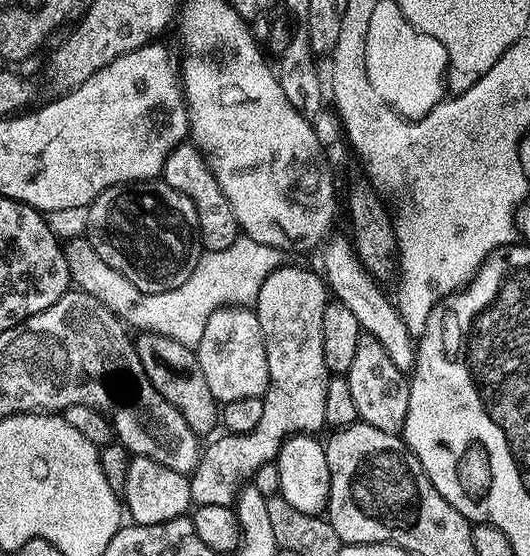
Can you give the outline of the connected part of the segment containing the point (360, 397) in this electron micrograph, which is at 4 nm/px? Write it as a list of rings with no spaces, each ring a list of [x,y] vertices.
[[[360,332],[357,352],[353,355],[353,363],[345,376],[357,407],[359,421],[369,427],[377,427],[377,431],[402,434],[405,415],[409,411],[411,386],[405,373],[394,365],[387,351],[373,335]]]

